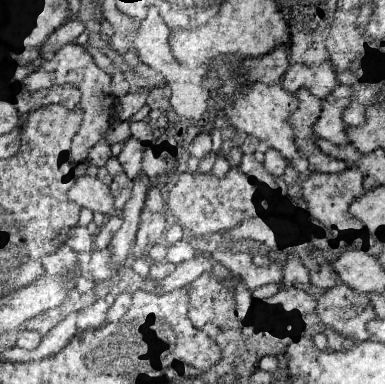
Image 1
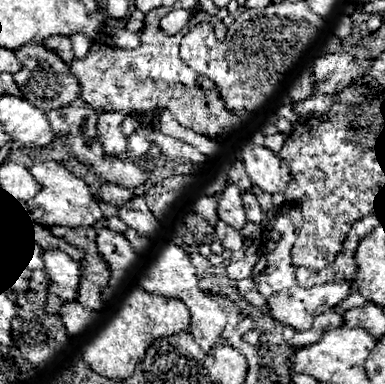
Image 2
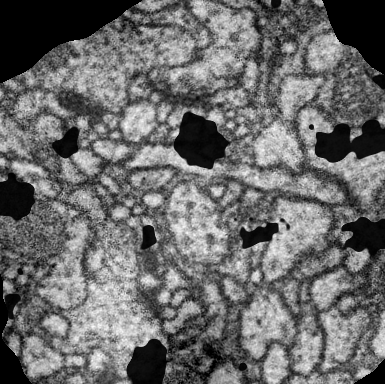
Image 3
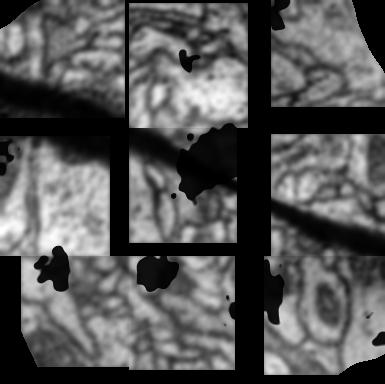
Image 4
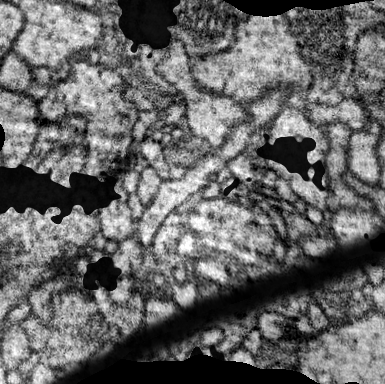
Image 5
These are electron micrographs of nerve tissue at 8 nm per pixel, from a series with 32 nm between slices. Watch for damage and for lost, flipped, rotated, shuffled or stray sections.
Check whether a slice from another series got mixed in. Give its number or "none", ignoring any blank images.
4

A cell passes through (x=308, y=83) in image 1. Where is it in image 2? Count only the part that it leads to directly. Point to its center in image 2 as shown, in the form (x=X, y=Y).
(x=76, y=319)

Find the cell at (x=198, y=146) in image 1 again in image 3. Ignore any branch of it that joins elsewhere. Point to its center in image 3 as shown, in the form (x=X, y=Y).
(x=233, y=191)

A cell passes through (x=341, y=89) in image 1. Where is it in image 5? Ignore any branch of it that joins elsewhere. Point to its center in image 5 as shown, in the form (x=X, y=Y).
(x=362, y=161)

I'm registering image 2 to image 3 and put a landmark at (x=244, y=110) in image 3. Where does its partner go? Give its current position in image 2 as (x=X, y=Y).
(x=220, y=267)

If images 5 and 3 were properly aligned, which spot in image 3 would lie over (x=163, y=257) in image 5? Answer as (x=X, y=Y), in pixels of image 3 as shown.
(x=132, y=185)

